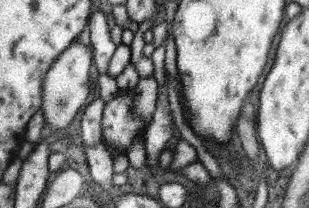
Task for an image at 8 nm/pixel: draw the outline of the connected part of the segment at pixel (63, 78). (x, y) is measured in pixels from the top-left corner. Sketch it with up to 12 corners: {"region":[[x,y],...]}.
{"region":[[71,40],[41,84],[44,133],[65,133],[89,95],[92,50]]}

